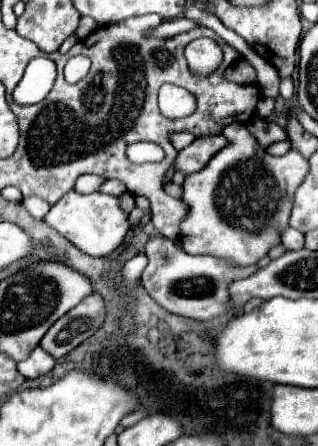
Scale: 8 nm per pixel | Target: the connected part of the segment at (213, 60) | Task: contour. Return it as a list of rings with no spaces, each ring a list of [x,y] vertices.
[[[195,39],[185,47],[185,57],[195,75],[207,77],[223,61],[221,47],[213,39]]]

